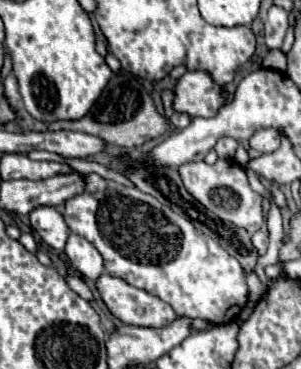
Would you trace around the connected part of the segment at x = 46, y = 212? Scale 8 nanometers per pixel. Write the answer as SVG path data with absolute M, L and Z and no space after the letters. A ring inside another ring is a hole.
M41 206L31 212L31 228L39 234L39 238L53 250L63 252L65 240L69 236L69 228L57 208Z

